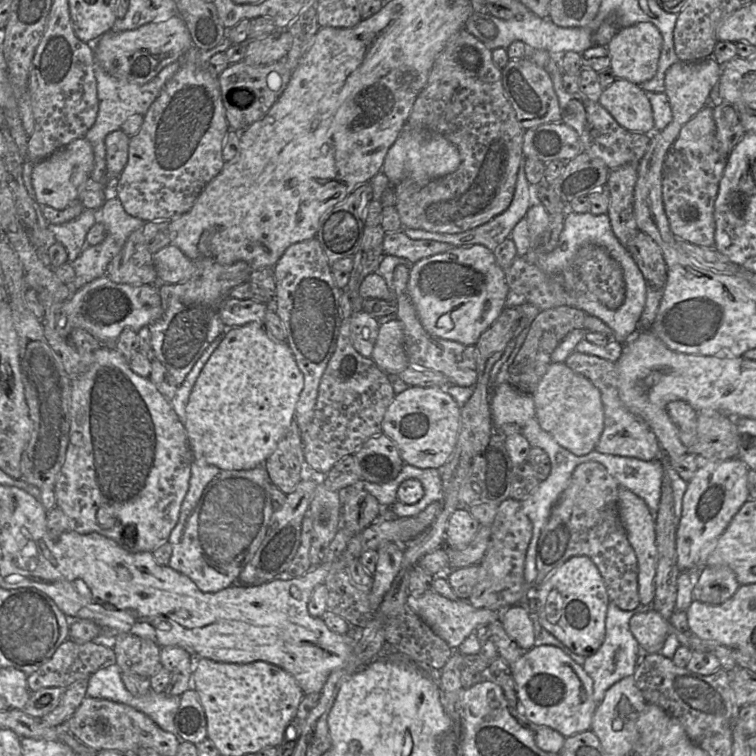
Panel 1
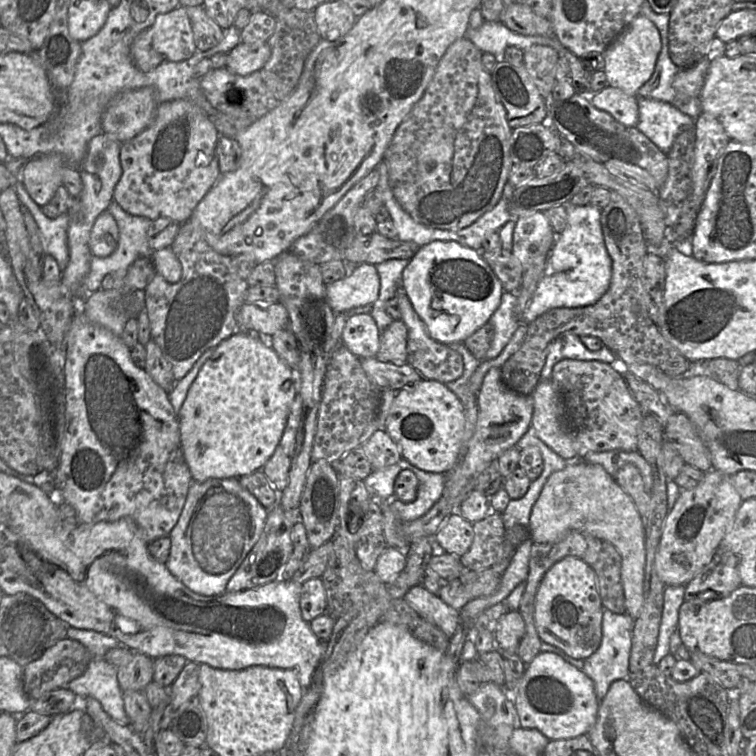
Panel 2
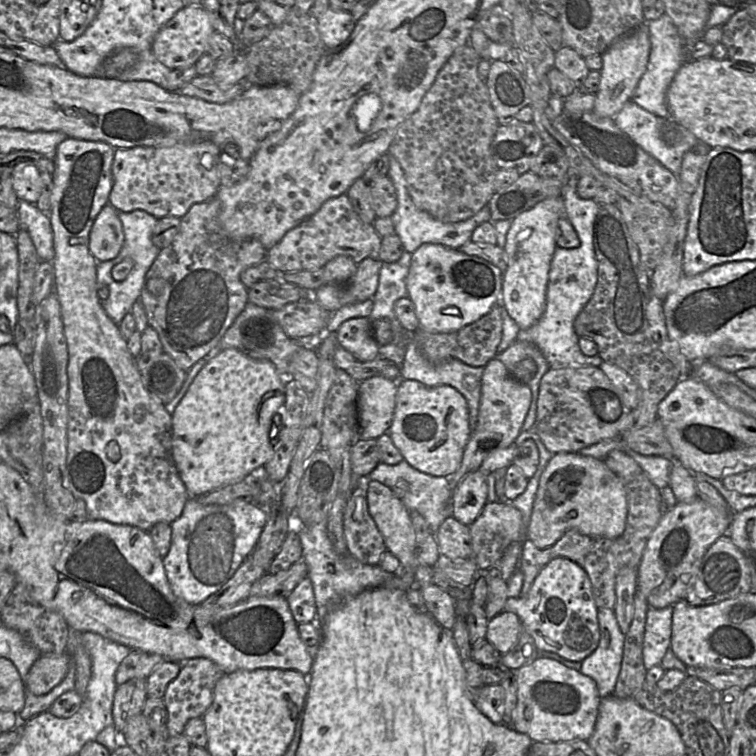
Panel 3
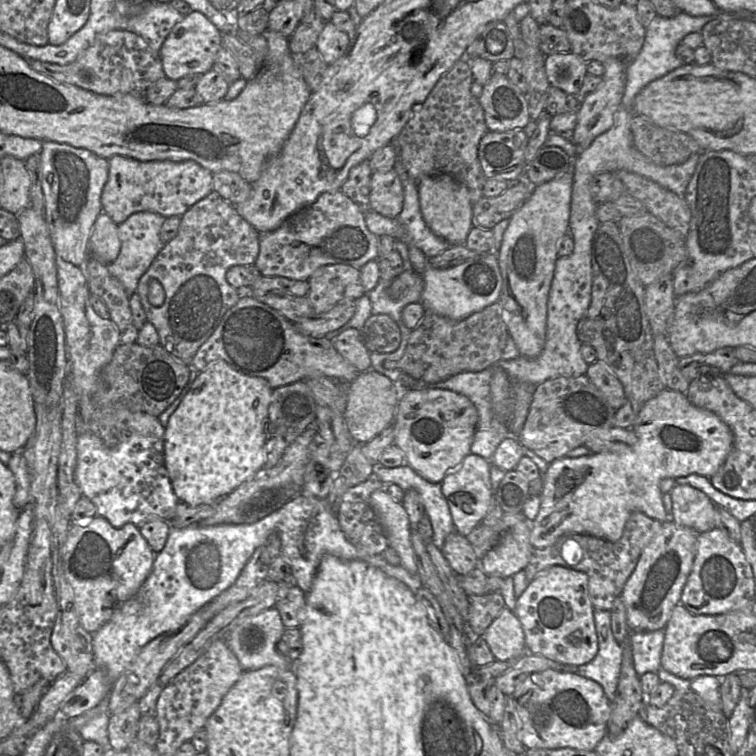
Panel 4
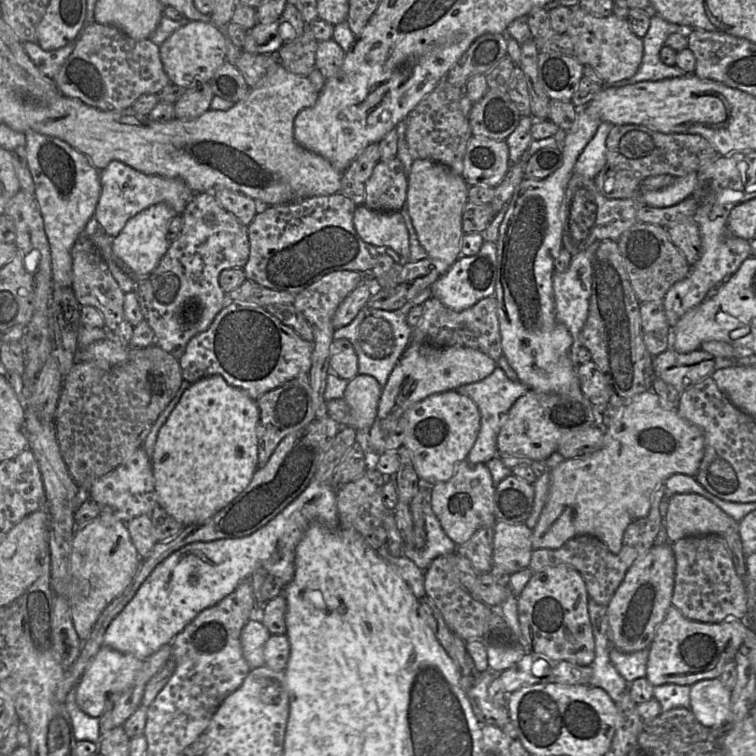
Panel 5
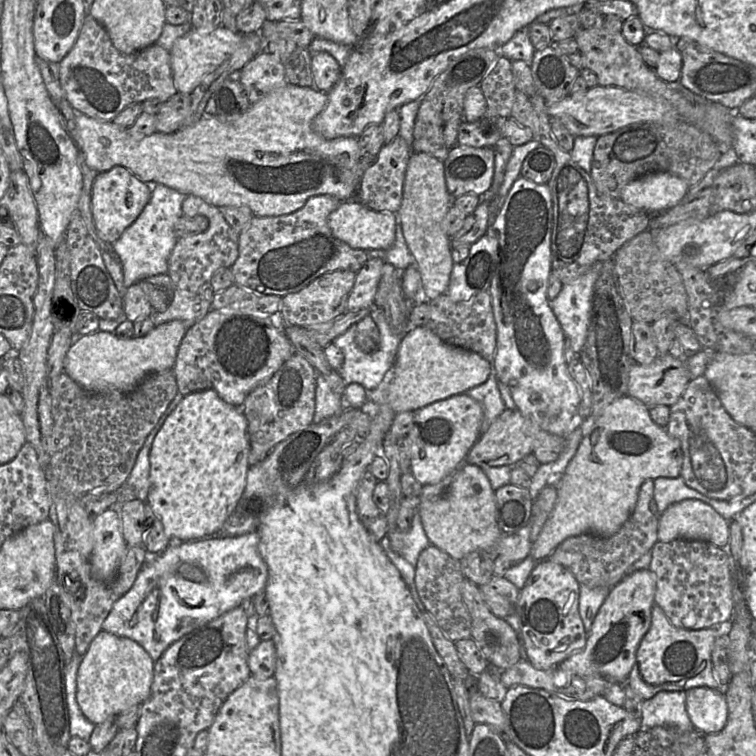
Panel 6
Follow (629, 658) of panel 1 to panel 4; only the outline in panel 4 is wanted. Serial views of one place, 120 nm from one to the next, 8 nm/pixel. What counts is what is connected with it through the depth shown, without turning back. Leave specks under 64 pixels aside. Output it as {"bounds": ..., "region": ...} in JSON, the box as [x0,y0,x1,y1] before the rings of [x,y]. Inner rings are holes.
{"bounds":[578,609,622,701],"region":[[[594,609],[595,628],[598,637],[598,652],[589,663],[579,666],[578,674],[599,683],[609,701],[615,697],[622,664],[622,645],[618,643],[611,628],[611,611]]]}

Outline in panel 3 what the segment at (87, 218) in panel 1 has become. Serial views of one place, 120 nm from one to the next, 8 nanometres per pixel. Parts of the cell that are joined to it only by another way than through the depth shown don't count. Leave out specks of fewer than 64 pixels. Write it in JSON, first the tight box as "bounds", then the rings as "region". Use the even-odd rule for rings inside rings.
{"bounds":[17,200,55,262],"region":[[[19,200],[17,213],[20,228],[29,233],[40,260],[52,262],[55,250],[49,215],[25,200]]]}

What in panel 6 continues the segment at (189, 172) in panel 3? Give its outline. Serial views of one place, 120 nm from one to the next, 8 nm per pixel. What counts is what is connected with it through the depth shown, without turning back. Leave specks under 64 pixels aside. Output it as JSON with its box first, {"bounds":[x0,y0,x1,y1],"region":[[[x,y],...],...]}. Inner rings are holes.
{"bounds":[91,166,152,245],"region":[[[122,166],[96,174],[91,189],[91,213],[99,238],[112,245],[137,219],[151,198],[152,185],[139,180]]]}

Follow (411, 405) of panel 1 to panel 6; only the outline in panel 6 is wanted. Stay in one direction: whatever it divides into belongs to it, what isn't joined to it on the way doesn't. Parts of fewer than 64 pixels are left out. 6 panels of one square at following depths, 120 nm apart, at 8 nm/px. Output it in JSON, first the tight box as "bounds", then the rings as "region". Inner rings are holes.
{"bounds":[407,393,484,485],"region":[[[467,393],[457,394],[414,411],[414,423],[407,434],[411,449],[410,472],[422,485],[436,484],[456,472],[480,437],[484,420],[482,406]]]}

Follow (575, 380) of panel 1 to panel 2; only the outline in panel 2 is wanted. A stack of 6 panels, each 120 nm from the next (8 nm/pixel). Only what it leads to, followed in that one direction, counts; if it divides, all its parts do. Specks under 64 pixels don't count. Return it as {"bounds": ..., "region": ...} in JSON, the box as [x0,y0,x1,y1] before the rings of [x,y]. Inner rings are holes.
{"bounds":[532,380,578,459],"region":[[[552,380],[541,382],[533,394],[532,427],[538,437],[563,459],[578,454],[575,432],[567,425],[563,401]]]}

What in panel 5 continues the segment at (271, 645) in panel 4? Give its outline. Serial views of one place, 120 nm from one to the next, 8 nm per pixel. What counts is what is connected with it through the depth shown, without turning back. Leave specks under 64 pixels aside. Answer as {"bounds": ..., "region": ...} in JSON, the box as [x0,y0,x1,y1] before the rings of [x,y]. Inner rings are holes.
{"bounds":[241,618,272,669],"region":[[[258,618],[250,619],[241,633],[243,655],[251,669],[265,665],[264,646],[272,634]]]}

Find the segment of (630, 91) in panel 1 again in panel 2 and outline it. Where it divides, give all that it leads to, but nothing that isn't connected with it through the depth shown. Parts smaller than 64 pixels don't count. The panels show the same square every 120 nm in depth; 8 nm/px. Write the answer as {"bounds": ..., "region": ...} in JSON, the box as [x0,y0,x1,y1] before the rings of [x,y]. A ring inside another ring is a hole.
{"bounds":[590,86,639,127],"region":[[[607,86],[596,94],[590,94],[590,101],[597,109],[610,114],[626,127],[636,127],[639,121],[638,97]]]}

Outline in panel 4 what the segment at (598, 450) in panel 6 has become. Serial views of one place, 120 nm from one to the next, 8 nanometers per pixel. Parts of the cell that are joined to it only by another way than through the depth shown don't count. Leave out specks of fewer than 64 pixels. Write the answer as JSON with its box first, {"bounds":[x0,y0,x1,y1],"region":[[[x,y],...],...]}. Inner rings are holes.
{"bounds":[530,390,733,549],"region":[[[663,390],[657,396],[650,399],[642,407],[632,430],[637,436],[636,444],[628,451],[625,452],[604,452],[600,454],[589,454],[578,458],[570,458],[564,456],[554,460],[549,464],[548,470],[543,476],[542,492],[541,492],[541,505],[539,512],[531,524],[530,542],[534,548],[544,549],[556,543],[561,537],[567,534],[588,534],[597,538],[607,540],[609,542],[617,542],[623,535],[625,525],[633,512],[642,512],[646,516],[658,520],[661,523],[668,522],[670,517],[666,514],[662,496],[663,493],[660,489],[660,482],[665,478],[682,478],[691,474],[697,474],[710,478],[725,462],[728,454],[730,453],[733,445],[733,434],[729,427],[723,423],[718,416],[714,413],[695,407],[687,398],[686,394],[672,391]]]}

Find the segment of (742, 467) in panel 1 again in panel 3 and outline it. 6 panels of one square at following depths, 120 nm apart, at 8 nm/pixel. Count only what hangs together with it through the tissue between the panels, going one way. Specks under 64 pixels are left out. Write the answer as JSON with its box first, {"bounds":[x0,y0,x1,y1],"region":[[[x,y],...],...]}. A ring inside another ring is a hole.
{"bounds":[637,498,731,609],"region":[[[699,498],[691,503],[677,502],[673,508],[663,513],[660,522],[648,539],[637,567],[637,590],[643,593],[649,608],[663,609],[682,599],[697,575],[706,551],[719,537],[728,535],[731,522],[730,516],[720,514],[718,510]]]}

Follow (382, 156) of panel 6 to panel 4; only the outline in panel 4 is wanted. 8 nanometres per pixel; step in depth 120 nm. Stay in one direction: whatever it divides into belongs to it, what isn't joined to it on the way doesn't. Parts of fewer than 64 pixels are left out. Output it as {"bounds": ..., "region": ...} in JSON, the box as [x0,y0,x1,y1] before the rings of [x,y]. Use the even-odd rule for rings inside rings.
{"bounds":[369,168,403,218],"region":[[[394,168],[372,173],[369,194],[372,211],[388,218],[397,218],[402,211],[403,201],[403,185]]]}

